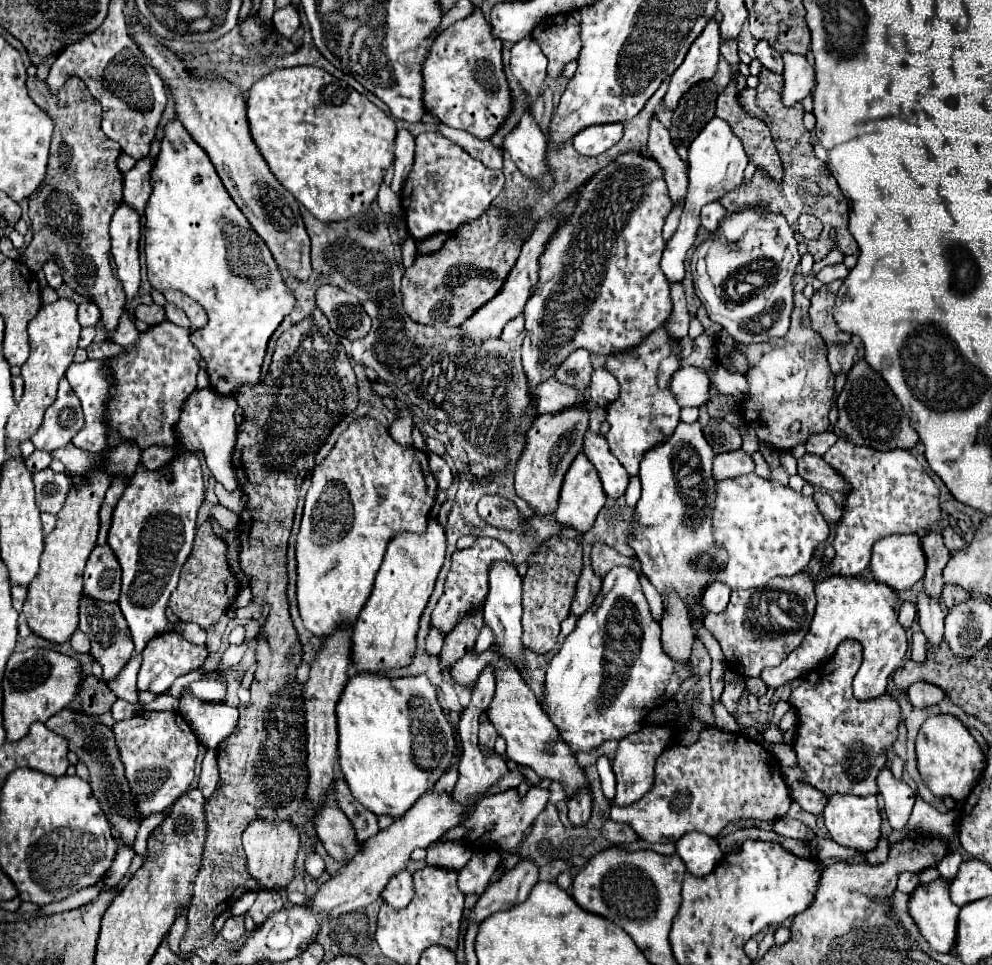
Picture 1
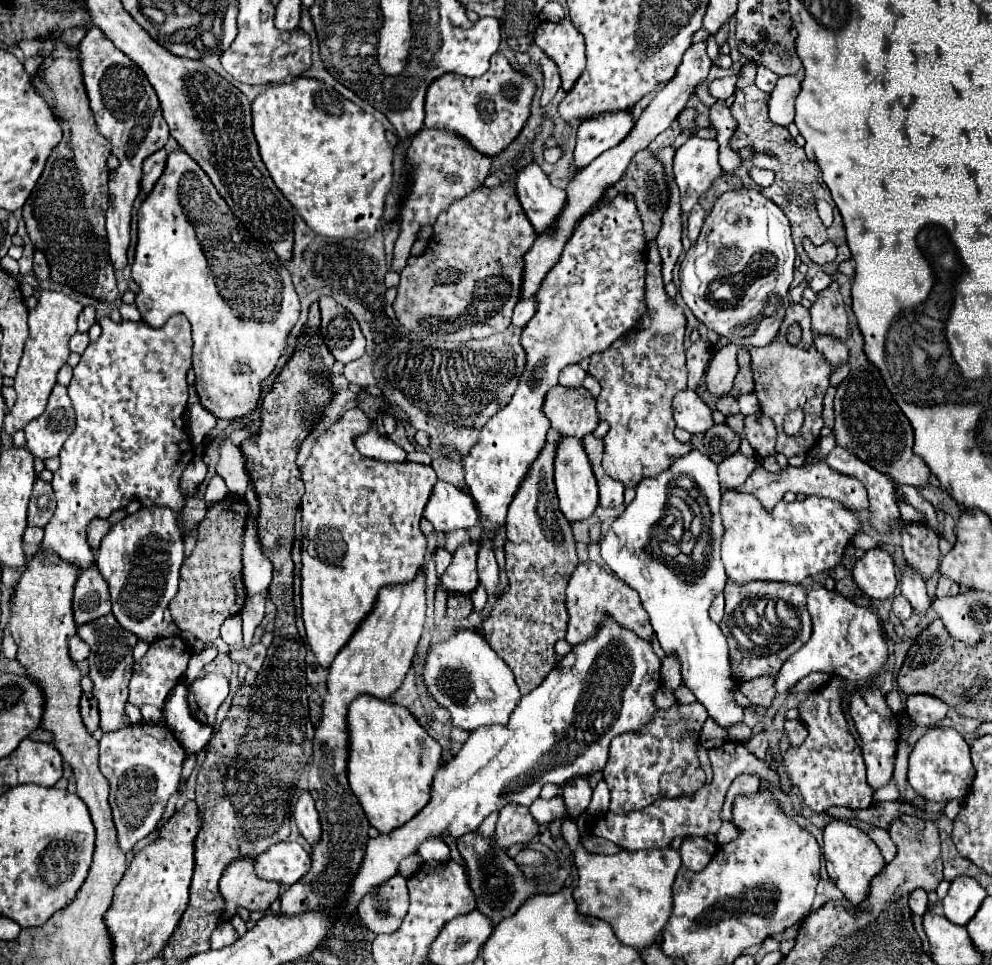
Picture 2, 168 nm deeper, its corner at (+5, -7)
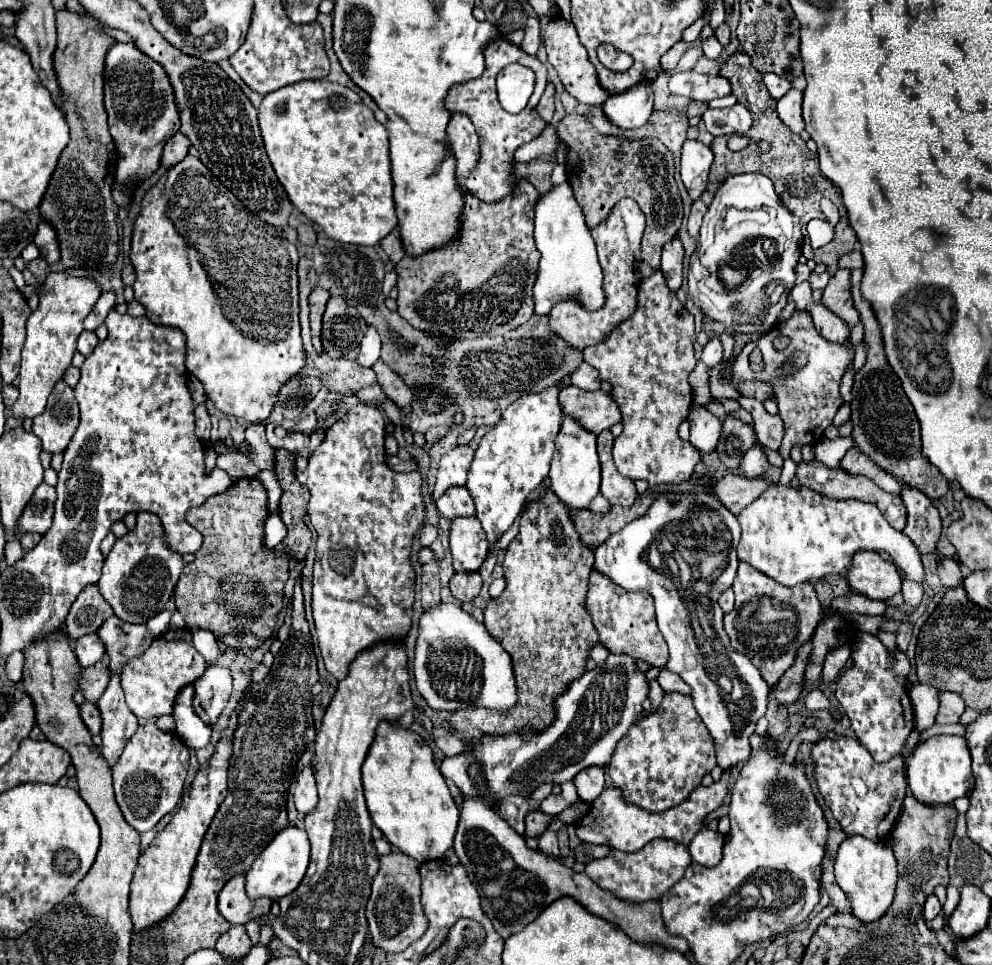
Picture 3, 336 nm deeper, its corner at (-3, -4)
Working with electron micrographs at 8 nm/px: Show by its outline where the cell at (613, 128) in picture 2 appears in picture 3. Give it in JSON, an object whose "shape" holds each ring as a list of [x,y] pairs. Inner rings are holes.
{"shape":[[[640,82],[638,86],[632,86],[626,92],[612,94],[602,108],[610,122],[628,130],[628,128],[640,128],[648,122],[652,114],[652,102],[654,96],[650,82]]]}

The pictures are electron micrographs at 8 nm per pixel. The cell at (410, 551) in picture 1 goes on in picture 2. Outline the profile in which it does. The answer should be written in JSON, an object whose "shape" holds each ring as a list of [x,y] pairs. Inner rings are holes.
{"shape":[[[420,569],[416,577],[408,583],[384,585],[370,615],[358,625],[350,641],[340,649],[330,667],[328,675],[328,695],[322,705],[322,721],[314,735],[314,757],[308,765],[310,771],[310,793],[316,801],[316,809],[322,821],[322,841],[312,851],[310,871],[294,883],[280,897],[280,913],[302,913],[302,909],[328,909],[328,905],[338,905],[344,897],[352,873],[356,873],[362,857],[364,845],[368,841],[368,819],[348,787],[346,779],[346,713],[350,701],[360,693],[376,695],[388,699],[400,685],[412,667],[412,659],[422,635],[426,611],[426,573]]]}

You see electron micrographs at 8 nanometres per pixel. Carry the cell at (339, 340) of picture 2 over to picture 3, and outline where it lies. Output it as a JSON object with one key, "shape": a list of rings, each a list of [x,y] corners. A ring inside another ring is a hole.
{"shape":[[[330,298],[322,322],[322,346],[330,358],[354,360],[360,350],[360,340],[366,332],[366,322],[356,316],[356,310],[344,298]]]}

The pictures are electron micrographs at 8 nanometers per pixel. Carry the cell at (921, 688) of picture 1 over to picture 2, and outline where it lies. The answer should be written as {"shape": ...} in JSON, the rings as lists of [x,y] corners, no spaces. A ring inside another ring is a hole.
{"shape":[[[908,695],[906,715],[916,725],[932,727],[934,723],[946,717],[946,711],[948,711],[948,705],[932,695]]]}

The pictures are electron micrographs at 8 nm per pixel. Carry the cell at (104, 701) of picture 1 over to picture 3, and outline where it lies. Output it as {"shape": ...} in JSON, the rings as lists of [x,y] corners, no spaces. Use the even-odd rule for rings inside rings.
{"shape":[[[84,702],[78,706],[80,708],[80,718],[86,724],[90,734],[98,734],[100,732],[100,712],[96,710],[96,704]]]}

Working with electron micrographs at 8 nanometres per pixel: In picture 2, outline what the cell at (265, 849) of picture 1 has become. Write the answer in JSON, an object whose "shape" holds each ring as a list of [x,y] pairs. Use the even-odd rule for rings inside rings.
{"shape":[[[244,855],[244,857],[236,857],[224,871],[222,879],[220,879],[220,893],[224,895],[226,901],[226,909],[224,909],[224,919],[230,919],[236,915],[236,907],[246,907],[248,911],[268,911],[270,905],[280,897],[280,885],[276,881],[264,881],[256,875],[254,869],[256,859]]]}

